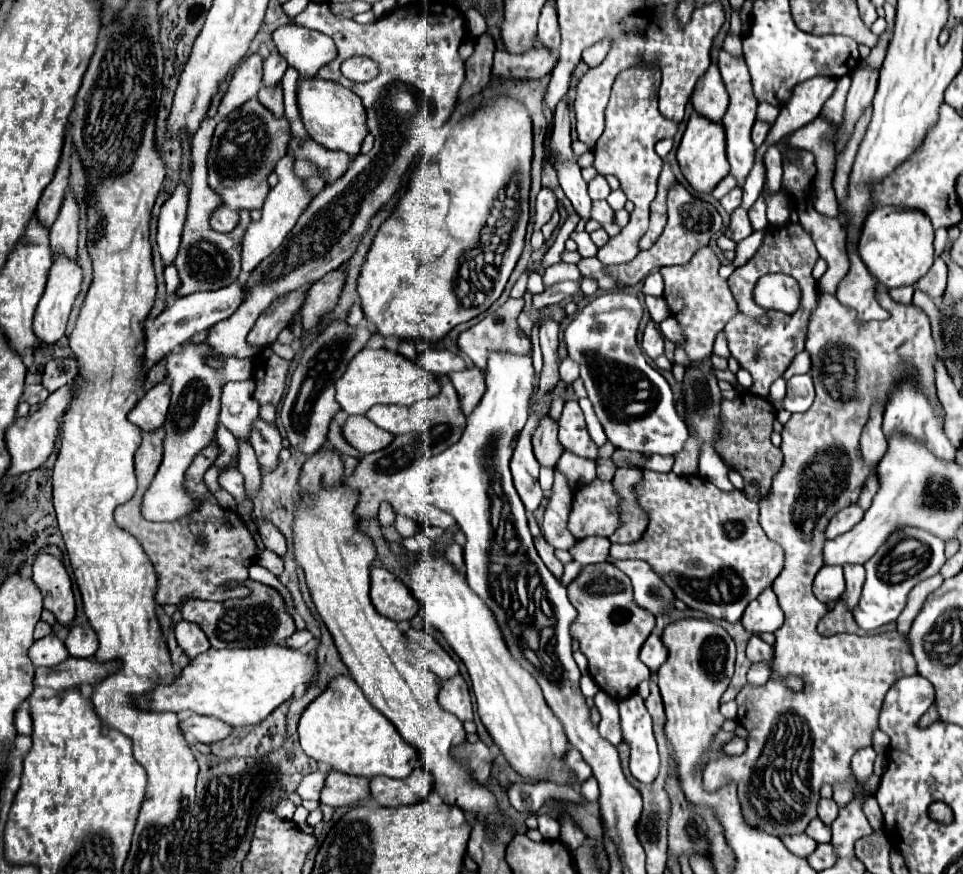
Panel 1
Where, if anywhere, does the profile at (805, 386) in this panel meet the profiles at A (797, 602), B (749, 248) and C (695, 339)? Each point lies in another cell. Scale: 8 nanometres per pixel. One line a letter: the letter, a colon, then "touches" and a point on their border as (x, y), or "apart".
A: touches (814, 398)
B: apart
C: apart

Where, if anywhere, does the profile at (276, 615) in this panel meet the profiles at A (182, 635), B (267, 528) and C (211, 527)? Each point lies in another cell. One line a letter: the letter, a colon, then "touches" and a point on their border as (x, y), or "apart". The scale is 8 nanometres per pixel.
A: touches (200, 628)
B: apart
C: touches (221, 600)

